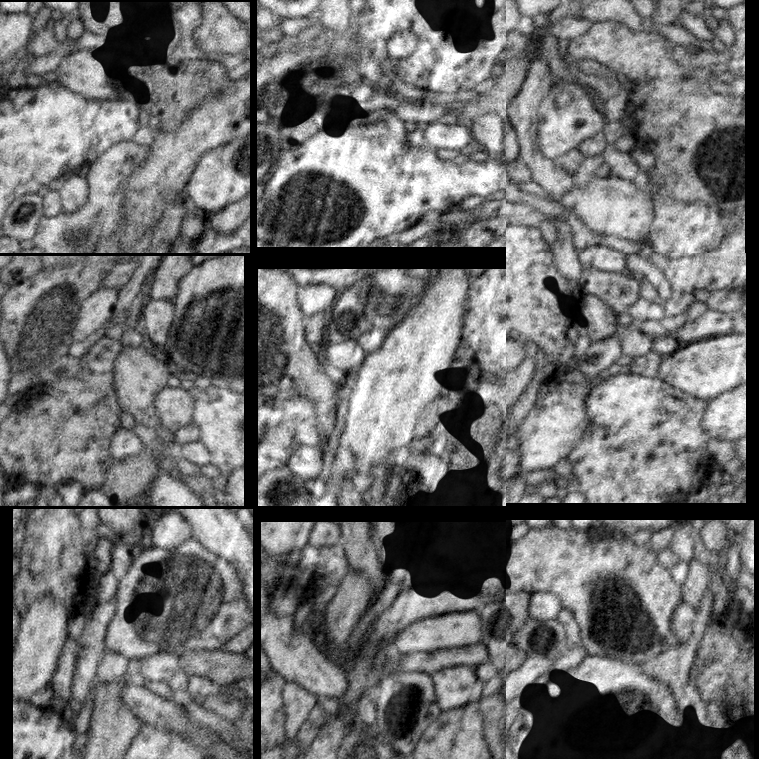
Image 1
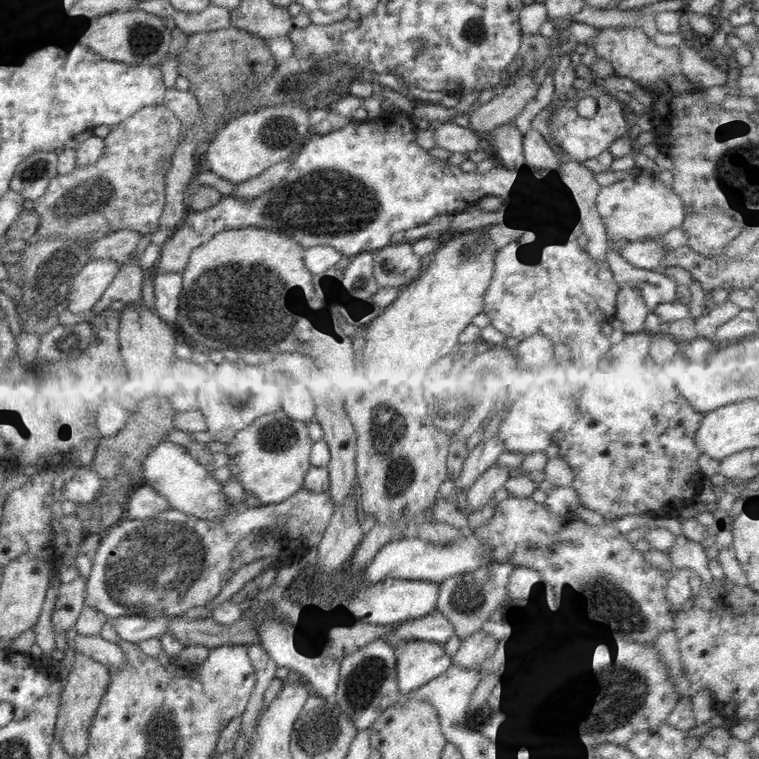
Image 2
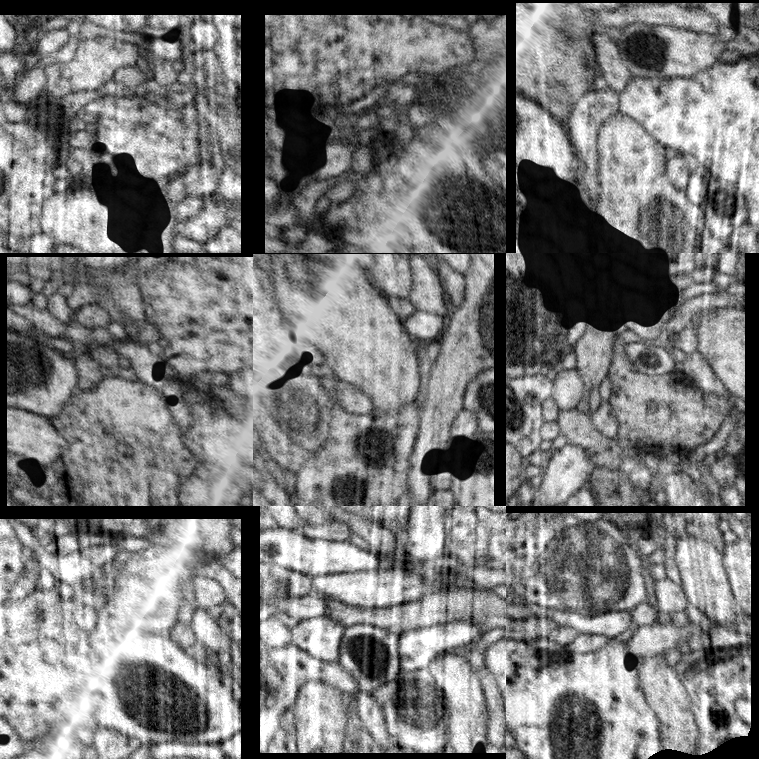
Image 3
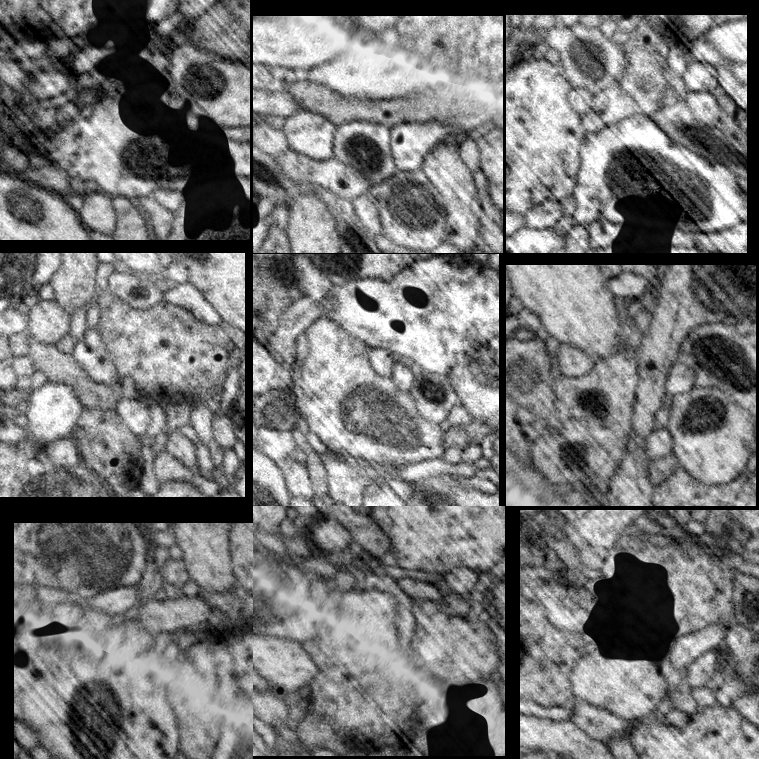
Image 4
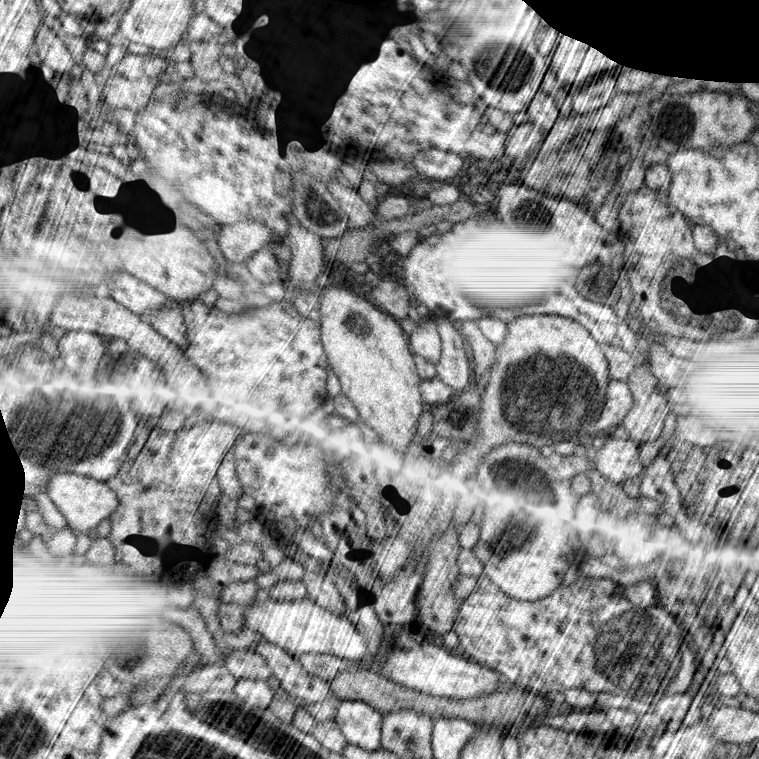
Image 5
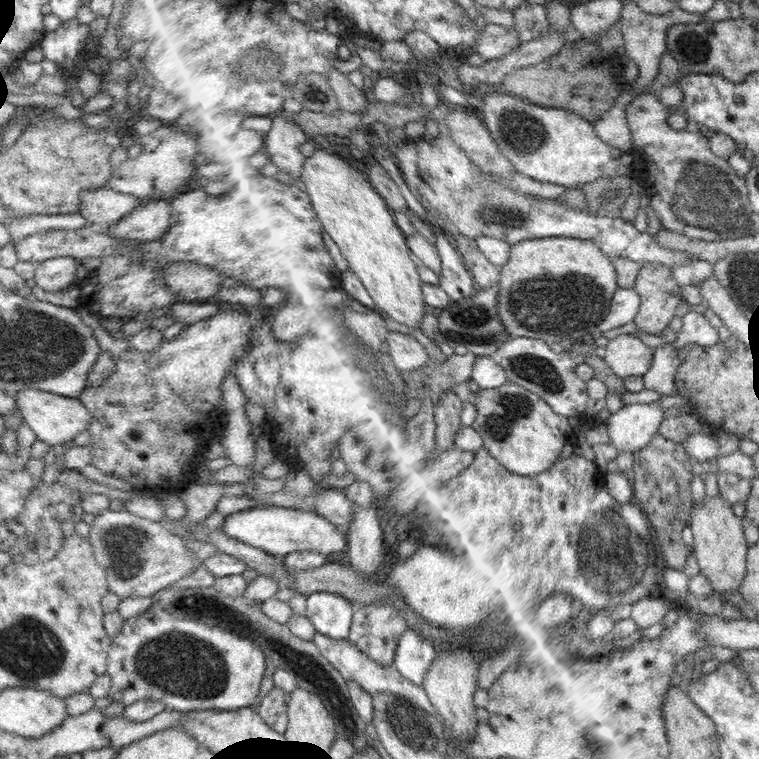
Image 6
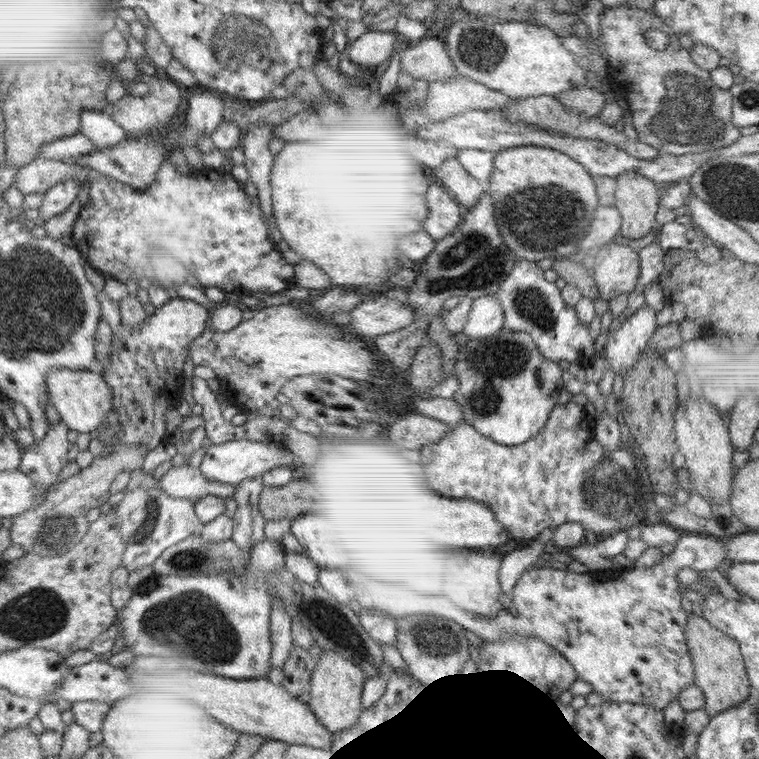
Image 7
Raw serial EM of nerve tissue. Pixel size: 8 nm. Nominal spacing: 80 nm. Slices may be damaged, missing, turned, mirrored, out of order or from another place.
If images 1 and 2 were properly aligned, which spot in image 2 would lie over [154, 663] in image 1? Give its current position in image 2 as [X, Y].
[128, 623]

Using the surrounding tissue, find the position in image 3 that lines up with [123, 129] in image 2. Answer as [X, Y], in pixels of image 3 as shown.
[653, 147]

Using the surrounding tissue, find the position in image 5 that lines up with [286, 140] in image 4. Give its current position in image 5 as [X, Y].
[338, 733]

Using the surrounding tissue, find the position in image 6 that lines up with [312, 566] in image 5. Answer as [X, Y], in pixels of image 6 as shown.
[320, 477]

